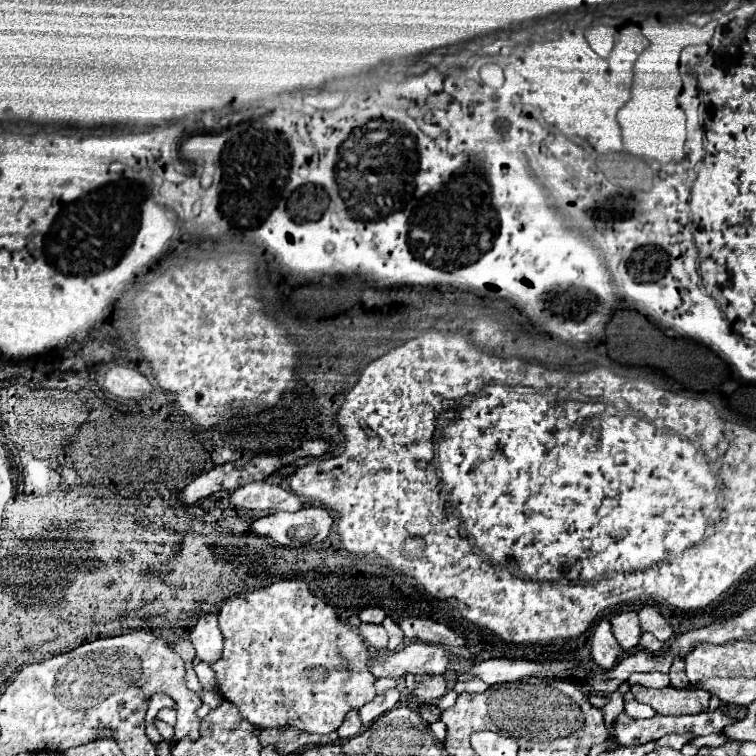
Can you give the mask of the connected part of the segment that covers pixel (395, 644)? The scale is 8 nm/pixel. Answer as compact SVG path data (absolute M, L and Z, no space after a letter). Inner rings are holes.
M384 619L386 621L386 629L388 629L388 637L390 637L390 641L388 641L388 649L398 649L402 643L404 643L404 633L402 633L402 629L396 625L396 623L392 623L390 619Z

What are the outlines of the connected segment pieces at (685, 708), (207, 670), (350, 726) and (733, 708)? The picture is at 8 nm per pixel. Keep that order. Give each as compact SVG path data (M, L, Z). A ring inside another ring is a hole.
M634 685L630 691L634 693L636 701L650 705L660 715L702 713L706 711L710 699L710 693L702 689L676 689L676 687L648 689L642 685Z
M200 661L200 663L196 663L196 665L194 665L194 671L196 671L196 675L198 675L198 679L200 679L200 683L202 683L202 687L204 687L206 691L220 693L220 691L218 691L218 687L216 687L216 675L214 675L214 671L212 671L210 663Z
M350 711L344 719L344 723L338 727L338 735L340 735L340 739L354 737L360 731L360 727L362 727L362 723L360 723L360 717L358 717L358 711Z
M724 703L722 709L724 709L724 715L728 715L732 719L744 719L746 717L746 711L748 711L748 707L736 705L736 703Z

